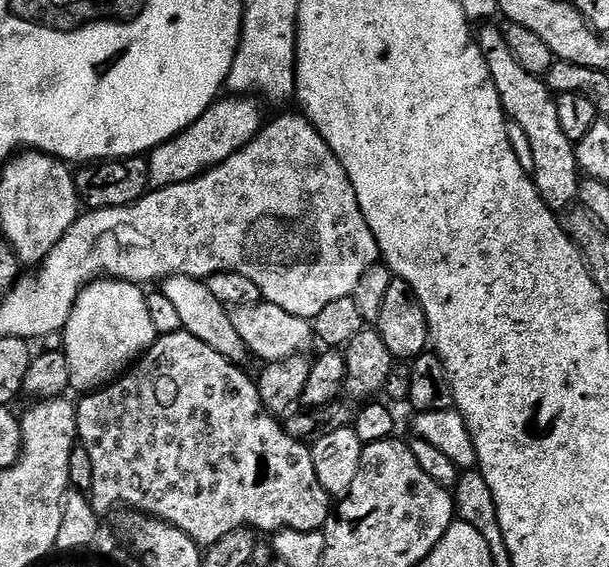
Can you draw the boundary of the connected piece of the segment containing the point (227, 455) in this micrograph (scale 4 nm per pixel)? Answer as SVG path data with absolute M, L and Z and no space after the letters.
M185 330L172 335L159 335L153 346L144 351L141 358L130 369L123 372L113 383L99 388L82 396L78 400L75 412L77 413L78 442L89 453L93 464L93 485L89 492L92 509L100 517L106 517L118 503L124 503L127 509L135 513L160 519L177 529L195 542L200 549L208 549L215 542L221 541L226 534L238 527L252 528L256 532L268 531L322 531L327 520L333 515L333 499L321 485L317 477L317 469L313 465L311 447L302 439L289 437L284 424L278 418L264 409L259 396L259 385L243 372L244 368L230 359L221 357L217 349L209 349L205 341L197 341Z

